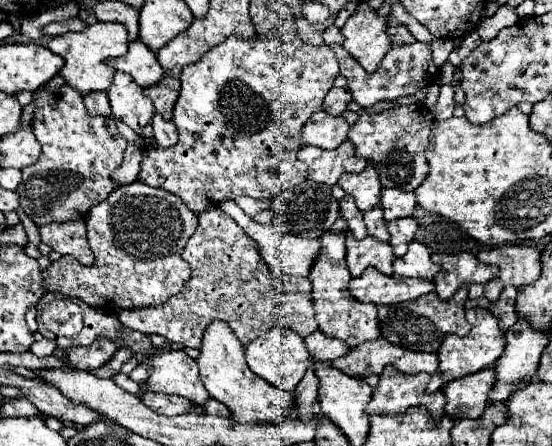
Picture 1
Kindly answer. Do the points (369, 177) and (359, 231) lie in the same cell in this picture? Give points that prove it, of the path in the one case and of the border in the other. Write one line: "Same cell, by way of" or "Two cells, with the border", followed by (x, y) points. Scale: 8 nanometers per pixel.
Two cells, with the border (346, 193), (349, 194), (349, 196), (352, 196), (352, 199), (354, 199), (355, 204), (357, 205), (357, 208), (359, 208), (359, 210), (364, 211)

